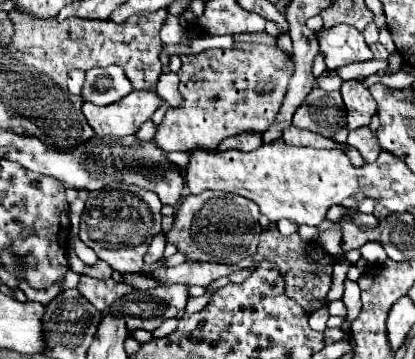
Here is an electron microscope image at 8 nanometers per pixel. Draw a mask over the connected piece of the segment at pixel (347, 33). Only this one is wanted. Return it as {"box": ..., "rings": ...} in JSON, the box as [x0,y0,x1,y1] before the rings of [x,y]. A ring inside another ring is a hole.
{"box":[317,24,373,70],"rings":[[[337,24],[333,28],[321,28],[317,32],[319,54],[323,54],[329,70],[345,66],[357,60],[373,58],[373,52],[363,40],[363,34],[347,24]]]}

